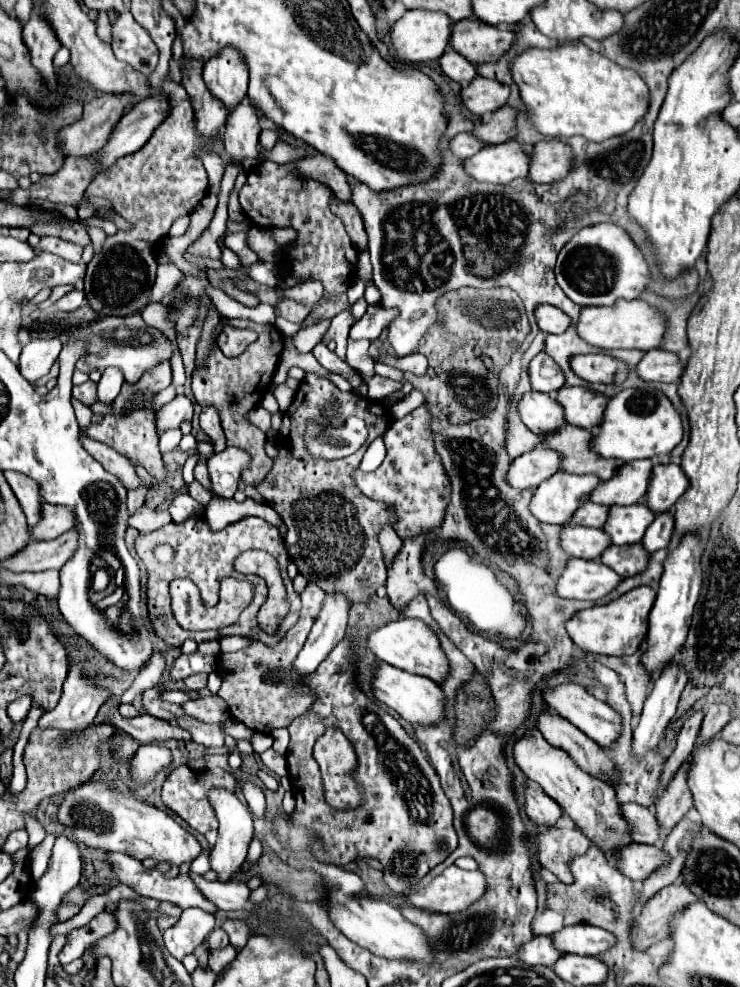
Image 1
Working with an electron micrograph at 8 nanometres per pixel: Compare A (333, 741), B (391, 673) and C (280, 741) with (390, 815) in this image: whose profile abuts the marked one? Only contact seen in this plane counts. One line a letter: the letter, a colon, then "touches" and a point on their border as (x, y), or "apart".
A: touches (350, 774)
B: touches (380, 704)
C: touches (289, 740)

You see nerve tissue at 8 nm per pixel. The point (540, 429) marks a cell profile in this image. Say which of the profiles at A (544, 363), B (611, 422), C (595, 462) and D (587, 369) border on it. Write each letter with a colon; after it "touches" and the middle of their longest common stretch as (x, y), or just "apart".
A: touches (542, 392)
B: apart
C: touches (553, 431)
D: apart

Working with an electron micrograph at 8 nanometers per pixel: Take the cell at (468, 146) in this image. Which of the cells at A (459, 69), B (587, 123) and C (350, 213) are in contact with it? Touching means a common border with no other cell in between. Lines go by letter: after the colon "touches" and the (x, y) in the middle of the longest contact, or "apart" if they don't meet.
A: apart
B: apart
C: apart

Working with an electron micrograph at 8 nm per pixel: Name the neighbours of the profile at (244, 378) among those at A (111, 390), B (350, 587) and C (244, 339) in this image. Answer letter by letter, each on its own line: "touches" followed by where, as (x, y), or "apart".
A: apart
B: touches (266, 474)
C: touches (245, 349)

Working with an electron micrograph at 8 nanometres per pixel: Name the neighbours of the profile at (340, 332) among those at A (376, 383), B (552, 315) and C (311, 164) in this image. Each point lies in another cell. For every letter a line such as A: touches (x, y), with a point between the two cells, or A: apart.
A: apart
B: apart
C: apart

